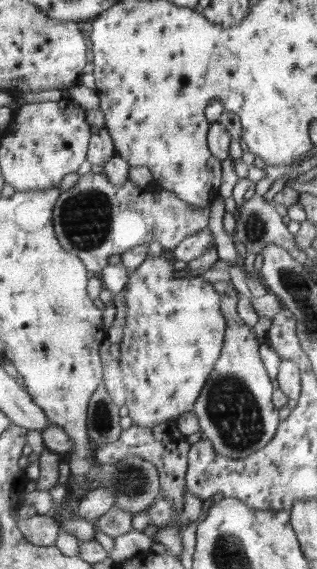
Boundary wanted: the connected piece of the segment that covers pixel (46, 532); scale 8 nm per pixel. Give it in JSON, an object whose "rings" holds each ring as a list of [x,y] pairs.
{"rings":[[[51,513],[18,518],[21,531],[36,546],[52,546],[60,536],[60,524]]]}

